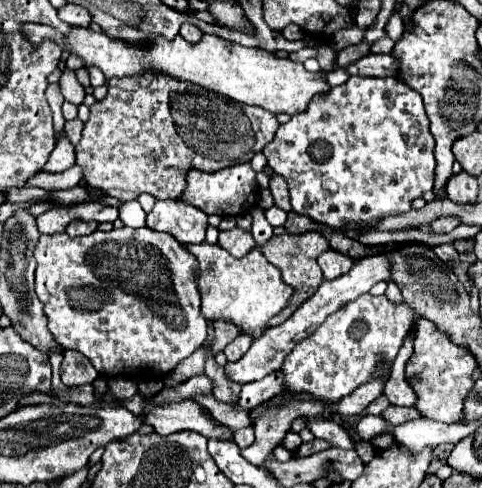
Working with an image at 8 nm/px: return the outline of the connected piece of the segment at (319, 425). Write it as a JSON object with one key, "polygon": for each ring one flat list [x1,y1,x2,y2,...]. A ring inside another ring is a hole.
{"polygon":[[306,417,306,425,316,439,324,439,332,447,354,449,350,435,336,421,328,421,328,419,322,419,322,417]]}

